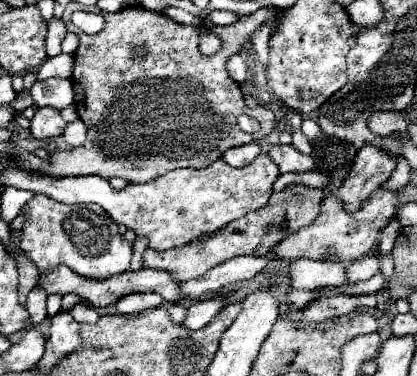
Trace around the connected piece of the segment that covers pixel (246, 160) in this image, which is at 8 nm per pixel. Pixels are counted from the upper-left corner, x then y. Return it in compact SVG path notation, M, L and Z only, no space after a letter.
M250 142L250 144L242 144L242 146L234 146L234 148L228 148L222 156L222 160L234 168L242 168L242 166L248 166L258 154L260 154L260 146L256 142Z

